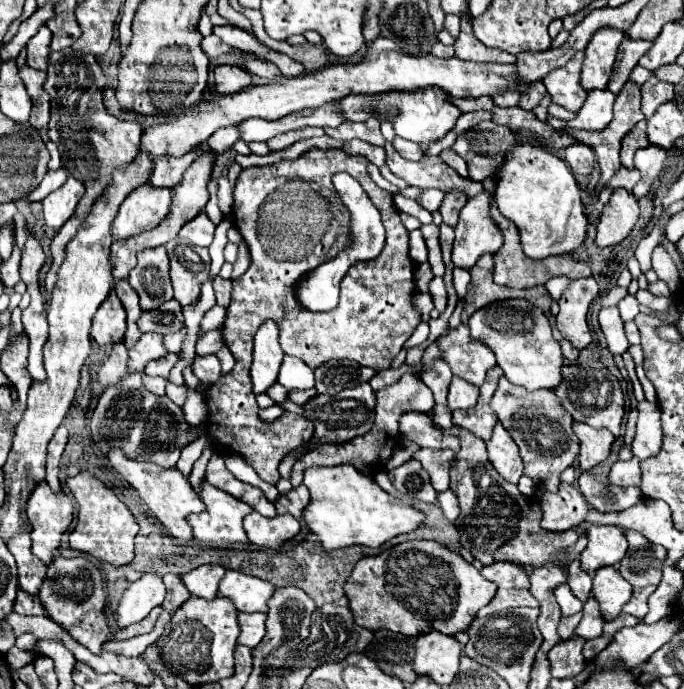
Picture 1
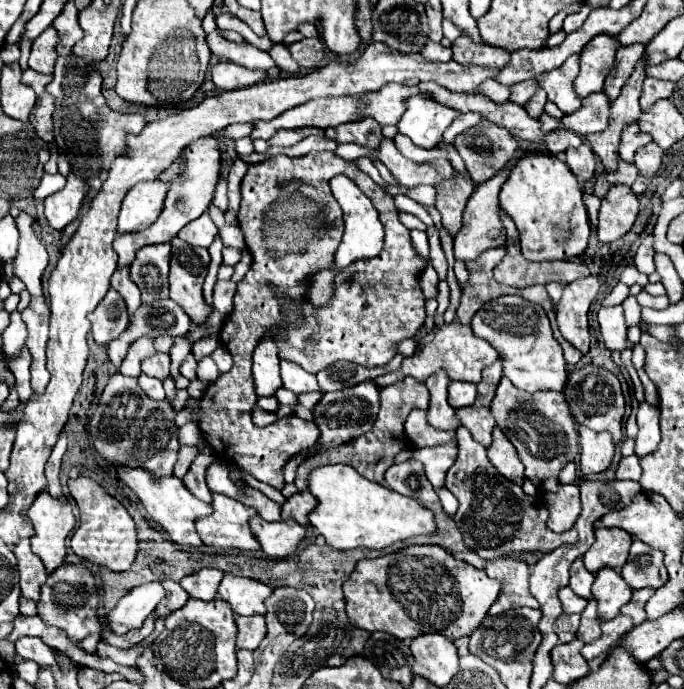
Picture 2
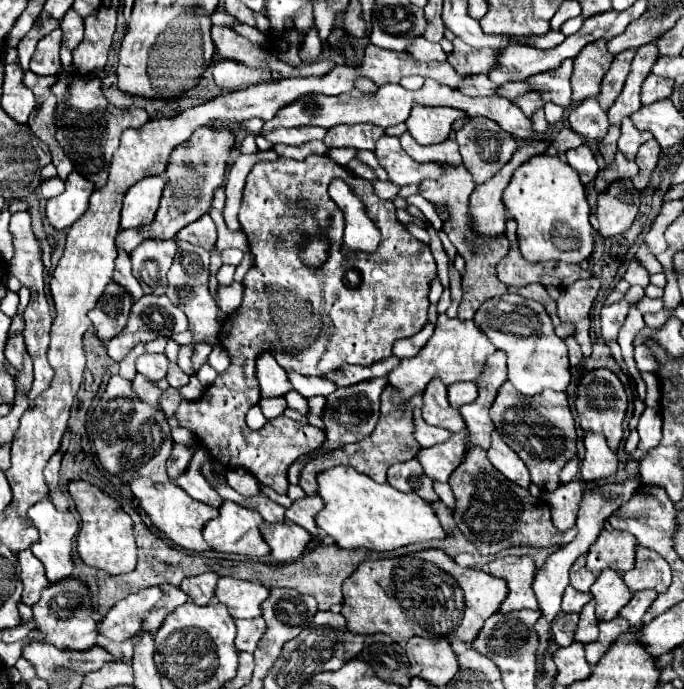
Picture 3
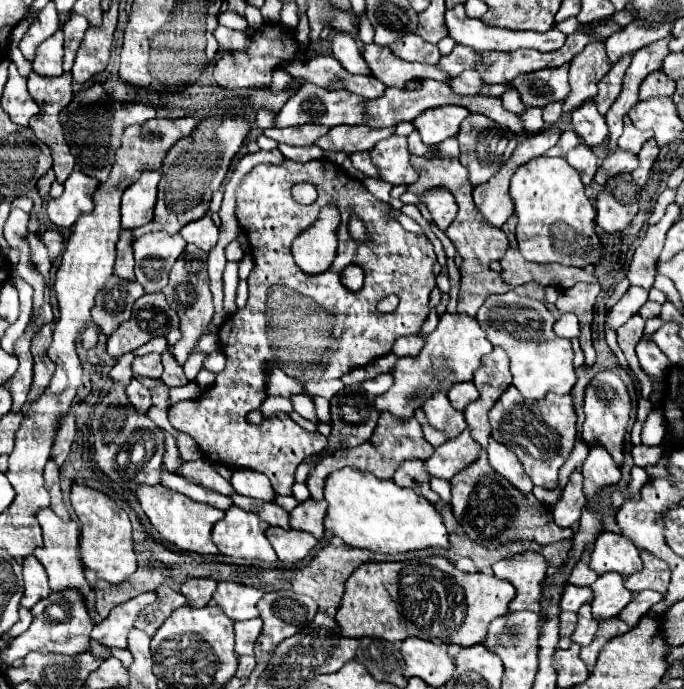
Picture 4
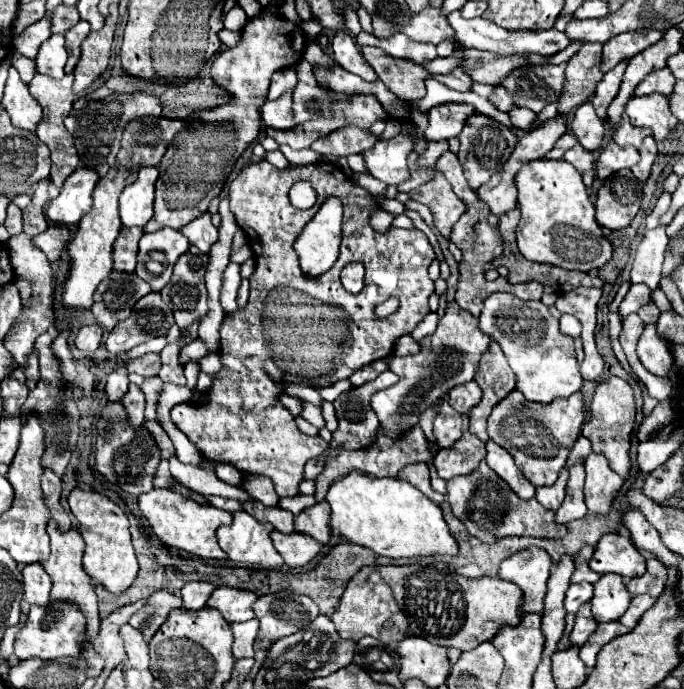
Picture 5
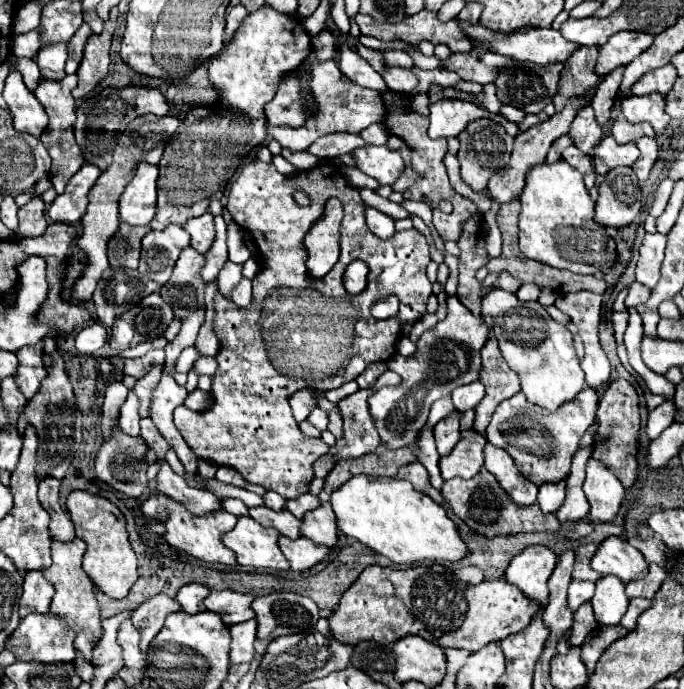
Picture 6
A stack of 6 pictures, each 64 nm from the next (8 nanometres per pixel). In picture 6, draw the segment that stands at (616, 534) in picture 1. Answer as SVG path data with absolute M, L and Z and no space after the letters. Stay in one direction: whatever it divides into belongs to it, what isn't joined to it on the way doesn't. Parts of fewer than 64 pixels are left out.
M616 536L606 538L600 544L596 556L592 556L592 568L600 574L614 574L622 582L640 580L644 574L648 574L644 556L626 540Z

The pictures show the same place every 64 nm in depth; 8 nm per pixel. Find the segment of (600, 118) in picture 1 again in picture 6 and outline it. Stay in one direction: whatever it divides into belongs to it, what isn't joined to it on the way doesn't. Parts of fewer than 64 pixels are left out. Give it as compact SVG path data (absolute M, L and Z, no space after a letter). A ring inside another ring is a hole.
M502 106L498 114L502 114L506 120L512 120L512 122L516 122L516 124L526 116L526 114L524 114L524 110L514 108L514 106ZM586 106L578 112L578 116L574 118L568 136L572 138L572 142L586 154L592 152L592 148L600 142L602 138L602 128L596 124L594 120L594 110L592 106Z

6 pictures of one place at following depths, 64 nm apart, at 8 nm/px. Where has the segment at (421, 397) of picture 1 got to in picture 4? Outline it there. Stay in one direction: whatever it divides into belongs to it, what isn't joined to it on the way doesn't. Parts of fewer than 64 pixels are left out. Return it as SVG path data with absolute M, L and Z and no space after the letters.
M383 412L378 419L378 426L372 434L372 440L368 440L366 444L360 444L356 448L342 448L340 452L334 452L330 456L324 456L318 466L314 468L314 472L310 474L308 478L308 488L310 488L310 496L314 500L322 500L324 496L324 480L336 472L336 470L342 470L346 466L352 466L352 468L358 468L358 470L364 470L364 472L370 472L374 474L376 478L380 480L392 480L394 472L402 466L402 462L406 460L428 460L434 452L434 446L430 446L426 440L424 440L424 434L422 434L422 426L418 424L416 418L410 418L410 420L396 420L392 418L389 412Z

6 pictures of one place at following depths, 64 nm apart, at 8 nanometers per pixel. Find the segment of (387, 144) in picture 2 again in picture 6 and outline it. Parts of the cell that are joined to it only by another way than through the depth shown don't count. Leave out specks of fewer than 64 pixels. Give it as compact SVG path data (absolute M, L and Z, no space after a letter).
M364 146L352 152L356 168L378 180L378 184L392 184L404 170L400 152L388 150L388 146Z

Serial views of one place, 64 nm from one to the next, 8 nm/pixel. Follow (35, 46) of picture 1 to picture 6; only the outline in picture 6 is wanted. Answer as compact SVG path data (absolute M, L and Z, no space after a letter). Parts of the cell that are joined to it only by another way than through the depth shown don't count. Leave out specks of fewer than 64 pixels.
M56 44L56 48L44 48L44 52L38 52L36 62L40 66L42 76L48 80L62 80L66 76L66 56L66 44Z

